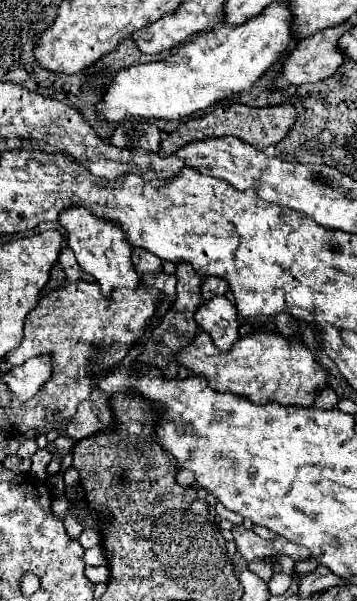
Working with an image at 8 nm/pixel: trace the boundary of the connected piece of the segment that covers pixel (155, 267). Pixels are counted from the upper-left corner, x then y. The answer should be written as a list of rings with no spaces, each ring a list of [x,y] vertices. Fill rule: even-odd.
[[[134,249],[132,263],[134,263],[134,267],[136,267],[138,275],[146,275],[146,273],[160,273],[160,271],[162,271],[162,261],[160,261],[156,255],[152,255],[152,253],[144,251],[144,249]]]

